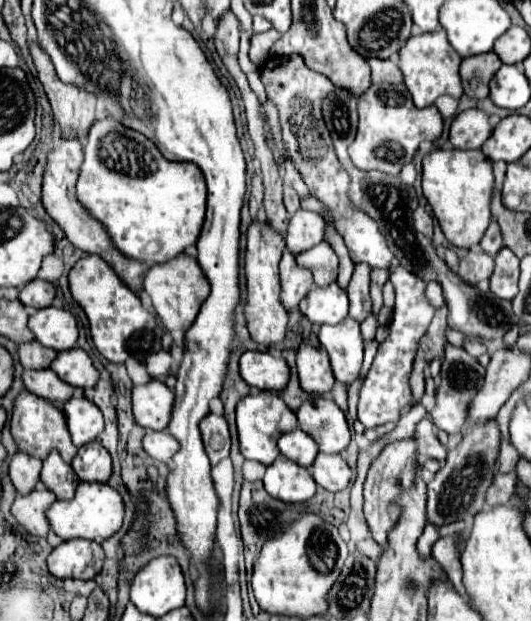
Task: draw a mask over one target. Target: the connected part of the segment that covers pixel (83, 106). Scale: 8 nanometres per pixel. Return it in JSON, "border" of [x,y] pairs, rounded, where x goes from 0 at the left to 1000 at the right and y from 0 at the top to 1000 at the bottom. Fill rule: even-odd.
{"border":[[[55,68],[55,84],[58,84],[62,103],[70,110],[70,126],[81,135],[85,151],[89,151],[89,158],[96,164],[104,196],[115,203],[119,216],[134,216],[137,213],[145,222],[156,222],[164,216],[168,203],[179,193],[179,151],[168,151],[168,145],[153,145],[153,138],[137,138],[137,135],[115,132],[107,126],[107,119],[104,119],[104,110],[100,110],[96,93],[85,87],[85,81],[77,77],[73,68]]]}

